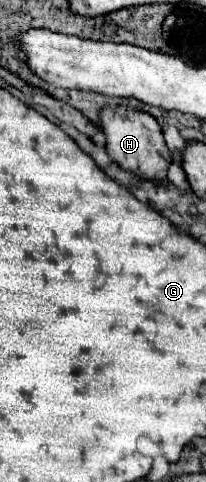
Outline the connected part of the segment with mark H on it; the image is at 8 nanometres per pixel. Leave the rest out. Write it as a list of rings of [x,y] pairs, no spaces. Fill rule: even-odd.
[[[113,106],[113,108],[101,108],[99,112],[101,120],[101,132],[105,134],[105,148],[107,154],[125,170],[135,172],[137,176],[145,176],[155,182],[167,180],[167,168],[171,164],[171,152],[163,140],[161,126],[157,120],[141,112],[137,108],[123,108],[123,106]]]

